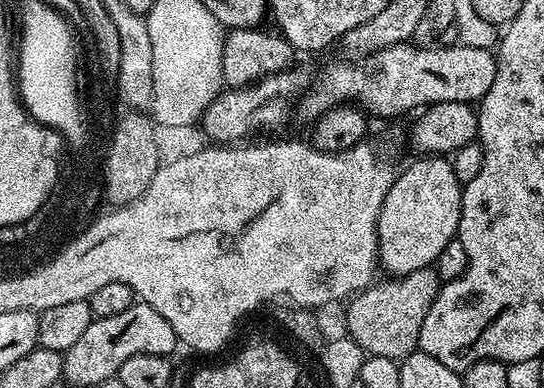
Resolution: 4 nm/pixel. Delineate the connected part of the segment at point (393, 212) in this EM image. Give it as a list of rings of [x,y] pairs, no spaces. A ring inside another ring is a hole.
[[[421,155],[416,159],[418,161],[411,162],[406,169],[402,168],[398,172],[396,179],[391,183],[391,191],[387,191],[387,199],[383,199],[383,207],[379,211],[379,219],[377,220],[377,255],[379,265],[382,270],[386,269],[389,272],[386,274],[393,277],[406,277],[411,271],[430,268],[436,262],[439,251],[443,251],[443,247],[447,247],[447,243],[455,240],[459,219],[461,218],[461,190],[463,186],[459,179],[455,179],[452,160],[446,159],[441,155]]]

